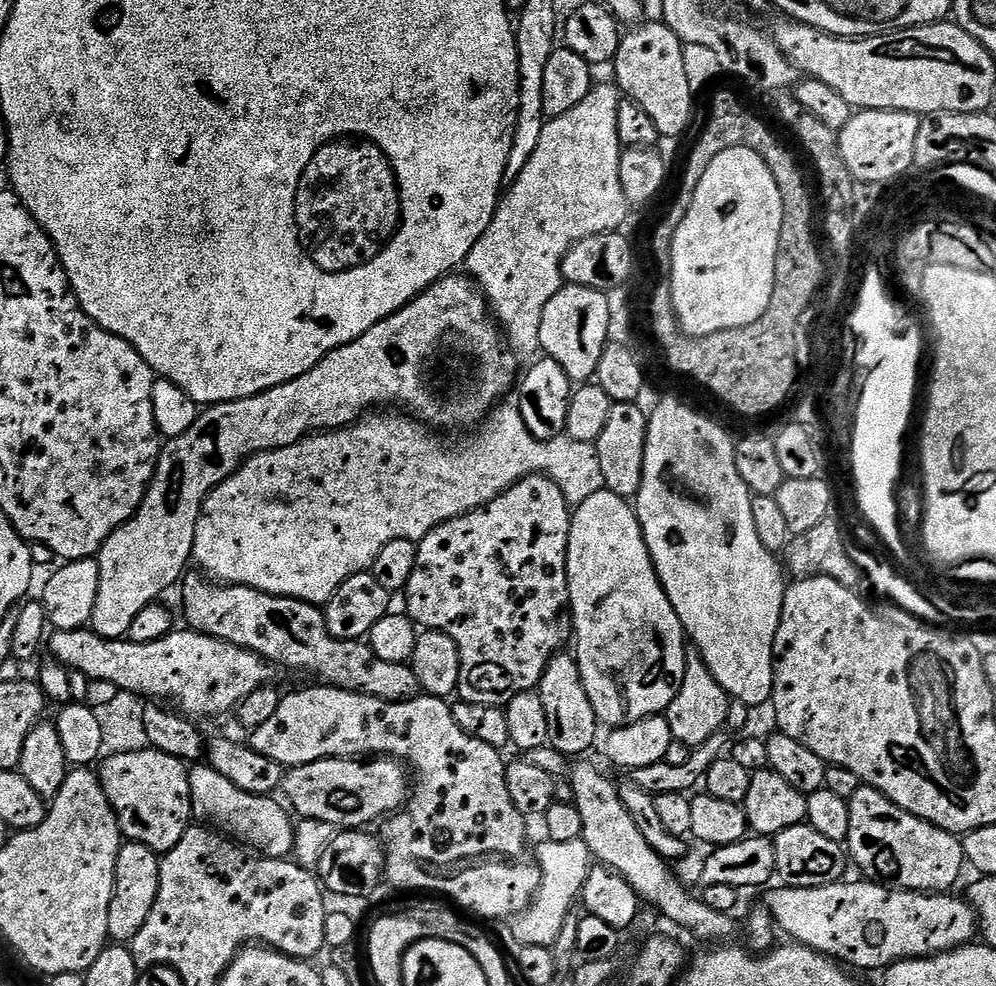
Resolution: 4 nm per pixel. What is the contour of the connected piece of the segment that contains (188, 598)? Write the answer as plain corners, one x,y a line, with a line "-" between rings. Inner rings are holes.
192,570
179,585
187,627
258,654
273,666
309,672
325,685
379,700
413,700
421,695
411,663
382,662
364,640
339,640
330,634
323,611
307,599
274,596
239,582
213,582

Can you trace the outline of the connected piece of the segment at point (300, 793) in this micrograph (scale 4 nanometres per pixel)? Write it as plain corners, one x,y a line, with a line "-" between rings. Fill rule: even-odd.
329,758
289,767
284,773
283,792
287,807
297,817
317,820
336,830
360,830
375,820
383,821
405,803
410,776
401,761
391,758

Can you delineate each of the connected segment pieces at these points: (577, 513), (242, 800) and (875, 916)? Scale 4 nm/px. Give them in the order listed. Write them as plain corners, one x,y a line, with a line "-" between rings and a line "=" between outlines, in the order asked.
605,490
592,495
591,498
586,498
586,502
575,505
570,526
570,542
568,543
568,602
570,616
572,612
570,628
571,631
572,628
576,631
574,655
578,662
578,670
582,674
582,686
586,686
586,694
590,698
590,706
594,706
597,721
601,725
608,724
607,727
613,729
667,713
670,702
674,702
674,694
678,694
678,690
682,686
682,678
686,674
686,658
684,657
686,637
682,622
678,618
666,590
660,585
656,568
652,565
648,547
644,541
644,532
640,528
640,519
636,517
636,509
625,497
=
207,764
195,766
189,771
192,815
205,827
227,836
253,853
287,859
296,844
295,823
290,820
289,811
273,797
252,795
234,786
228,778
223,778
=
867,878
855,879
813,888
773,887
771,889
773,892
766,899
766,905
773,916
775,927
781,933
784,931
789,941
804,944
807,948
814,949
815,952
830,956
849,969
879,968
879,970
885,970
892,964
898,963
899,960
931,957
971,944
977,939
978,921
967,899
960,897
959,900
958,897
952,896
956,894
907,892
904,888
878,884

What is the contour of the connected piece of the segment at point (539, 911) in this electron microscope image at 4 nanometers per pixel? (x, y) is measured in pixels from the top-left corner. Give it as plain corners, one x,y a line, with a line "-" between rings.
583,839
562,843
553,840
542,842
538,850
536,849
536,861
541,876
539,890
528,908
513,917
509,923
512,936
521,947
526,945
552,947
564,924
566,914
581,895
588,877
590,853

